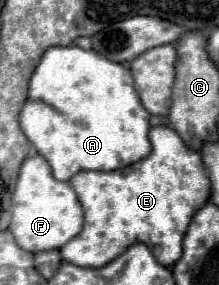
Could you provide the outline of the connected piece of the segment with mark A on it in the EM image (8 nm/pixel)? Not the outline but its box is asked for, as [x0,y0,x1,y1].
[21,45,151,181]

